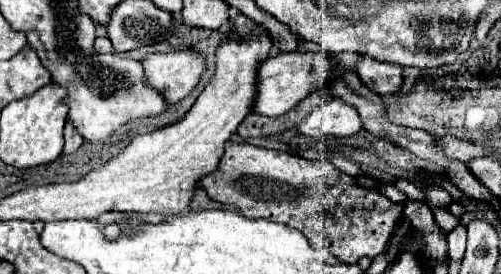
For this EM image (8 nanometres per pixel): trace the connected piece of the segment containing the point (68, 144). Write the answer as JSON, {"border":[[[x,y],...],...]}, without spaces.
{"border":[[[67,120],[67,124],[65,124],[65,148],[63,148],[63,152],[67,152],[67,154],[75,152],[81,144],[83,144],[83,136],[77,132],[73,122]]]}

